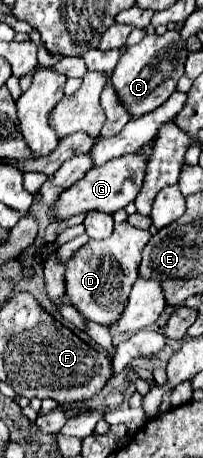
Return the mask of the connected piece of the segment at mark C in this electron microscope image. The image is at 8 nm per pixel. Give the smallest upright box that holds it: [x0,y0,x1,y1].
[112,31,186,117]

